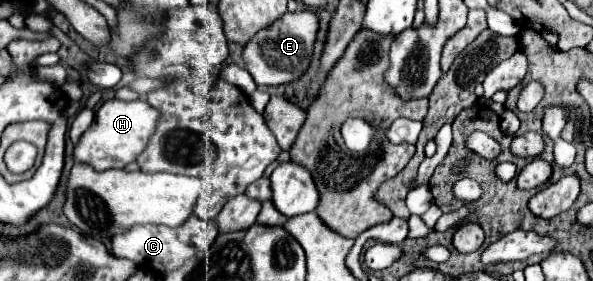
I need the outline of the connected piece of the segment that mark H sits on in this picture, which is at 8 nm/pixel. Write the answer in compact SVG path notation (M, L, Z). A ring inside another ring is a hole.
M110 99L96 111L92 127L80 137L78 145L74 147L74 159L78 163L92 165L96 171L124 169L128 163L138 159L144 147L148 147L152 135L156 133L158 121L160 121L160 111L156 111L144 99L138 101Z

